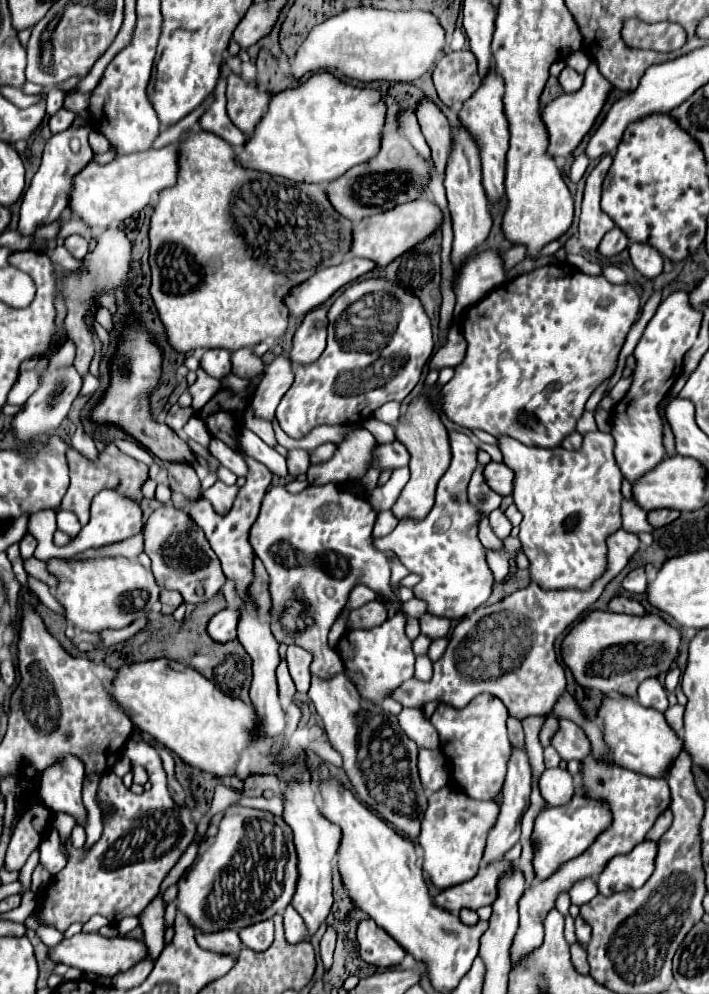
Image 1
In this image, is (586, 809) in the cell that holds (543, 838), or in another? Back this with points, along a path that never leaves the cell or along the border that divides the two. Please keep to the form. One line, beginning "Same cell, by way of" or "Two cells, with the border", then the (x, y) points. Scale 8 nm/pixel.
Same cell, by way of (571, 825)

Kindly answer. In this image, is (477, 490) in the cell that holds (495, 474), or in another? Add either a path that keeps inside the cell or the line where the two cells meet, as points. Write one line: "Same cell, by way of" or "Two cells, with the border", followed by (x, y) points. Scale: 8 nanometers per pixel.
Two cells, with the border (483, 467), (483, 475), (486, 484), (492, 490), (494, 490), (495, 493), (501, 494), (503, 497)

